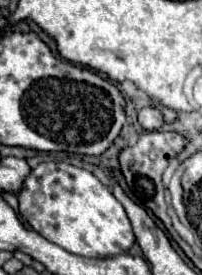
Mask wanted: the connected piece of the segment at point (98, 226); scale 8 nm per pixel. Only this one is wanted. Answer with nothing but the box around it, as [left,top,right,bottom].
[19,161,135,257]

